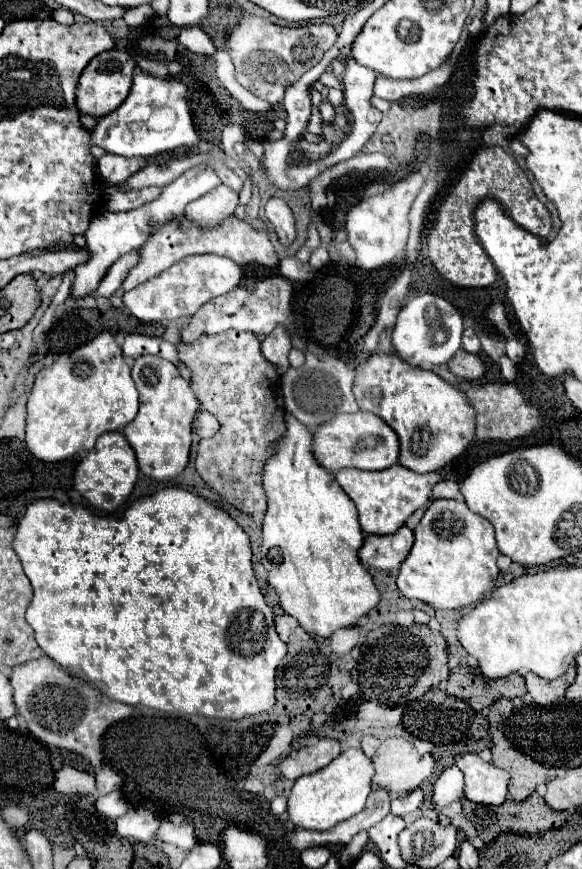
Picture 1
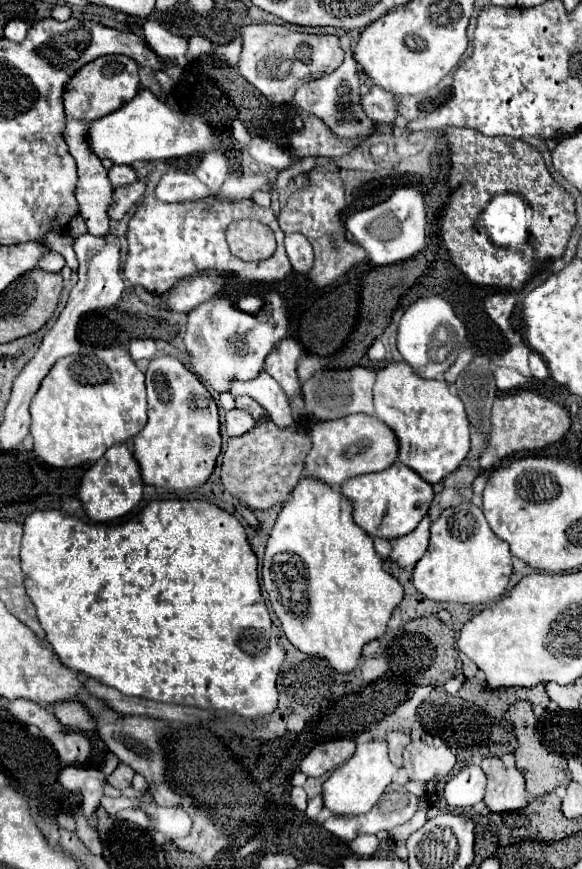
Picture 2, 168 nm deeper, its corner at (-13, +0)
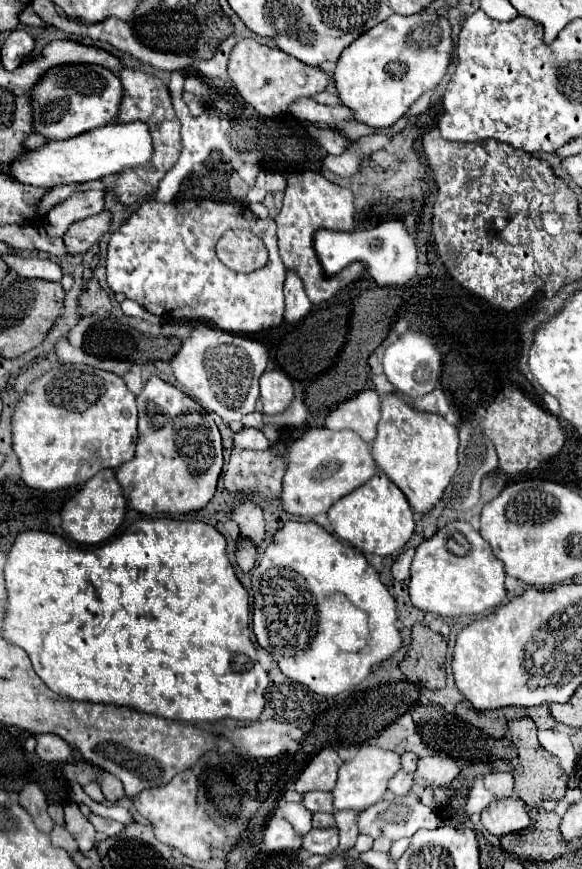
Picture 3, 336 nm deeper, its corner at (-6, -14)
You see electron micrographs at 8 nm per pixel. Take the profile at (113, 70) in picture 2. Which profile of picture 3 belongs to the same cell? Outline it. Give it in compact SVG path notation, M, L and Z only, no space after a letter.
M65 64L47 70L33 86L33 132L47 140L67 140L93 128L111 124L121 104L121 80L107 68L95 64Z

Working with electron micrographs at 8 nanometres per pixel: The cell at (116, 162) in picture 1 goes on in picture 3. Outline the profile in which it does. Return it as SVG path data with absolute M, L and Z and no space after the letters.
M87 190L71 194L65 202L53 206L45 218L47 234L61 238L73 222L103 212L103 196L103 190Z

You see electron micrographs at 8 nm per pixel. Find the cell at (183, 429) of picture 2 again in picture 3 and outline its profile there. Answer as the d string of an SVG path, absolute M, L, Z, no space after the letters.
M151 376L137 398L139 434L135 458L117 468L115 478L123 488L129 508L145 516L189 514L207 506L217 490L223 468L221 434L209 412L193 398Z

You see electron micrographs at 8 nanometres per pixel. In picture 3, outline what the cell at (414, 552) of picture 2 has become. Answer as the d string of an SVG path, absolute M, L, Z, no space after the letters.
M409 548L409 550L401 552L401 554L397 554L397 558L395 558L395 562L393 562L393 568L391 568L391 572L393 572L393 578L395 578L395 580L405 582L405 580L409 578L409 568L411 568L413 554L415 554L415 550L413 550L413 548Z

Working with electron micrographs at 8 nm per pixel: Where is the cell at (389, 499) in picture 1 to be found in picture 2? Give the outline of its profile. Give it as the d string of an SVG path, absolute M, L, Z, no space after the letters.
M396 462L382 472L362 474L346 480L342 484L342 494L354 502L354 522L358 526L362 526L372 538L382 536L386 540L392 540L410 534L418 526L434 498L434 488L416 476L412 468Z

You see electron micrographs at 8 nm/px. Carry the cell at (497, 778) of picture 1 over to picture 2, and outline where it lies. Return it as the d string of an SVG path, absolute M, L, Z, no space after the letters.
M484 758L480 768L488 778L484 804L492 812L514 812L528 804L524 776L518 768L506 768L498 758Z

